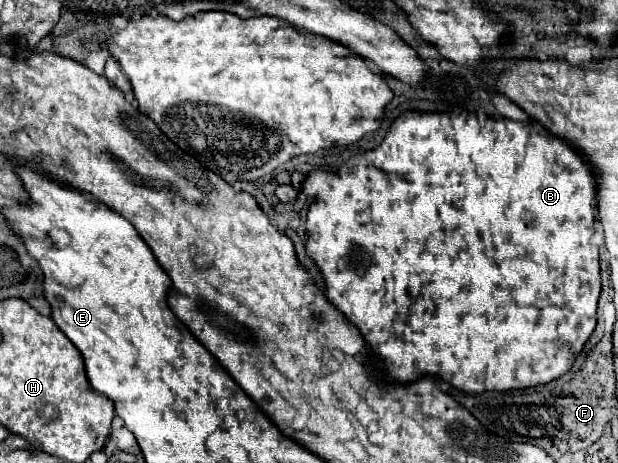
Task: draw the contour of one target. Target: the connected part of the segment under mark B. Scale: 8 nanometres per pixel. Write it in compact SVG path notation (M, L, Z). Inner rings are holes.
M405 113L391 125L381 147L369 153L355 155L335 173L313 171L303 183L303 191L313 197L305 223L305 251L323 275L323 293L327 301L335 305L361 331L365 343L373 349L381 362L382 378L386 381L407 385L419 381L425 375L433 375L447 383L453 381L453 387L465 393L513 391L545 385L559 379L571 369L575 361L573 345L577 343L579 355L583 351L583 345L595 331L601 279L599 251L595 245L589 243L595 233L593 225L597 199L593 173L589 171L589 165L581 157L577 157L577 151L565 147L565 143L561 143L559 139L547 141L547 133L543 129L529 127L511 119L487 119L481 129L477 117L467 113ZM373 155L389 155L389 171L375 165Z

